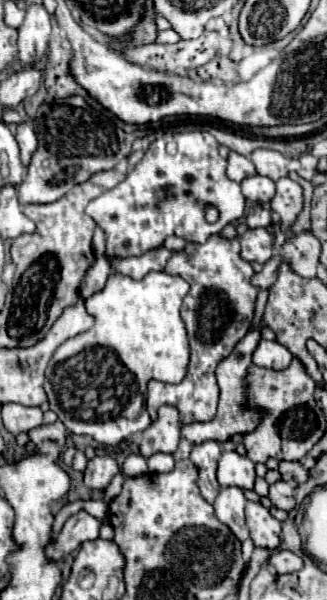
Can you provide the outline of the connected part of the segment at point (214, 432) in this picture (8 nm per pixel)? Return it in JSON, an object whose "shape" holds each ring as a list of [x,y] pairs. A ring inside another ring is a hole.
{"shape":[[[258,330],[248,332],[236,344],[236,348],[232,350],[232,354],[220,360],[220,364],[216,368],[216,378],[218,378],[218,386],[220,386],[218,412],[216,412],[216,416],[210,422],[192,422],[192,424],[186,424],[182,428],[182,436],[186,440],[190,440],[192,444],[202,444],[206,440],[224,442],[224,440],[232,438],[232,434],[236,434],[236,432],[244,434],[244,432],[250,432],[250,430],[254,430],[258,426],[258,420],[260,420],[262,414],[258,410],[250,410],[246,406],[246,386],[244,386],[244,376],[246,376],[248,366],[252,364],[252,352],[258,346],[258,340],[260,340],[260,332]]]}

